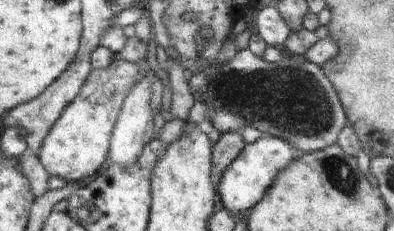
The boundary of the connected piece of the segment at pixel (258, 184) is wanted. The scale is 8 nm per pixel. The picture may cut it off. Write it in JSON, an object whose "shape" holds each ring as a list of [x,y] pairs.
{"shape":[[[261,136],[254,143],[246,144],[240,155],[228,165],[220,177],[219,192],[221,207],[230,211],[250,211],[272,188],[280,171],[284,171],[299,153],[294,147],[278,137]]]}

